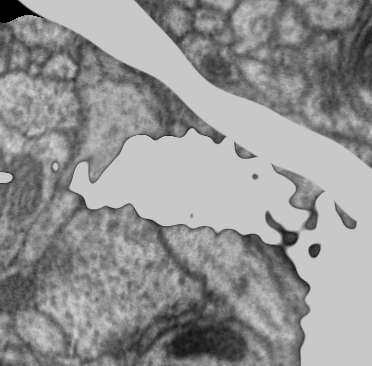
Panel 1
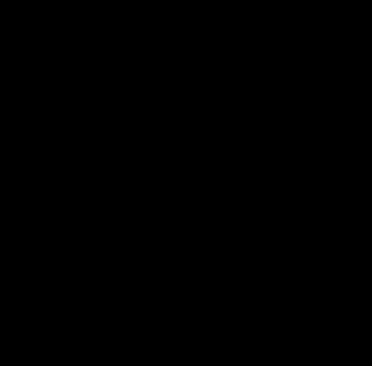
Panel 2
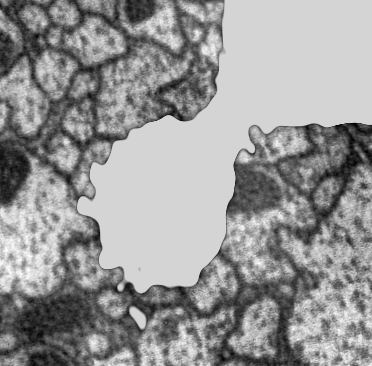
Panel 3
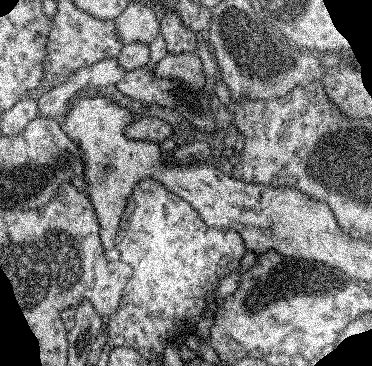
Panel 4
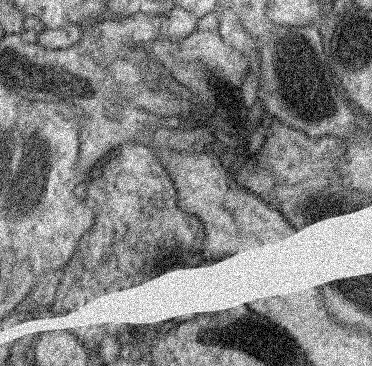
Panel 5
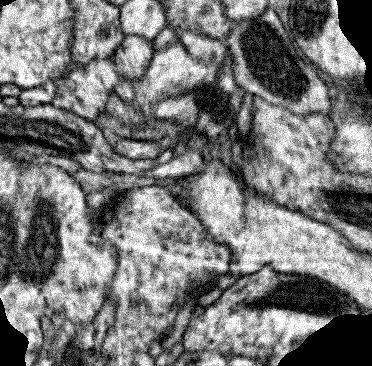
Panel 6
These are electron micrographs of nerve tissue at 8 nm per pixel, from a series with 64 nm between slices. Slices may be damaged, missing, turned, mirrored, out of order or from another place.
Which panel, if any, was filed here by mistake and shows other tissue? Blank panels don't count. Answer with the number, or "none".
3

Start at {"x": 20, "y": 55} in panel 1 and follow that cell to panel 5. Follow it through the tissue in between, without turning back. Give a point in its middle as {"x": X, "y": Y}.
{"x": 10, "y": 22}

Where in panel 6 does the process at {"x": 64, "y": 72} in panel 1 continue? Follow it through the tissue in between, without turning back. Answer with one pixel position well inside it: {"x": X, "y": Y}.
{"x": 41, "y": 95}

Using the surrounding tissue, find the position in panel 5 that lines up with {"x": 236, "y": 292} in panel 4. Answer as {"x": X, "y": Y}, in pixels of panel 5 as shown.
{"x": 194, "y": 321}

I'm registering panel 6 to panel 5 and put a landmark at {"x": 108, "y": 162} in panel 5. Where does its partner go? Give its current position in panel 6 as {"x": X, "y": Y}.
{"x": 118, "y": 206}

